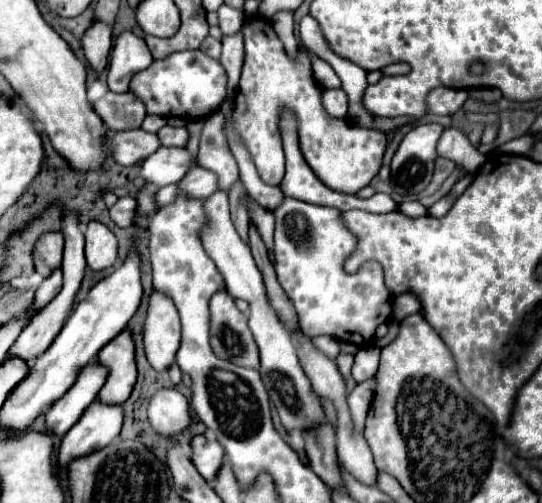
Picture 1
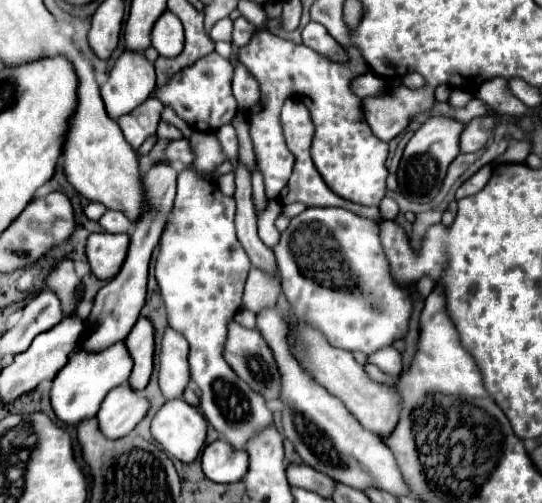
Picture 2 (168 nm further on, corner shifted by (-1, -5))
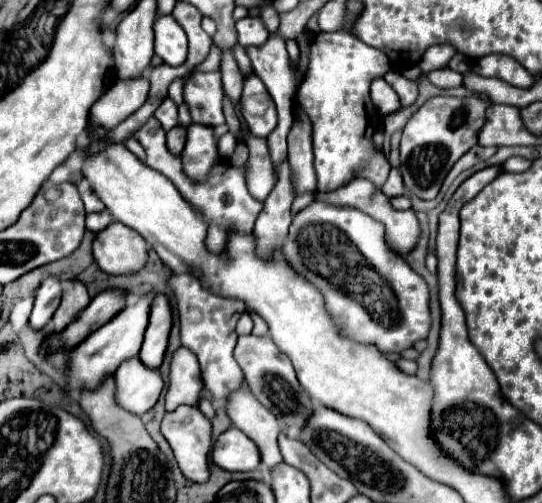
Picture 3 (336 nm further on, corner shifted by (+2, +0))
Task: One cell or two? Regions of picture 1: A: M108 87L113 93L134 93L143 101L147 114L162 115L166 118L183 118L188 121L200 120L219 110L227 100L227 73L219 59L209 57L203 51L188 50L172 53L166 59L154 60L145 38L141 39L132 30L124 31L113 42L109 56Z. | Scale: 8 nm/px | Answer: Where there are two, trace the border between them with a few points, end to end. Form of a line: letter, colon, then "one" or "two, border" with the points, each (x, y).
A: two, border (155, 60), (131, 79), (129, 83), (130, 91)

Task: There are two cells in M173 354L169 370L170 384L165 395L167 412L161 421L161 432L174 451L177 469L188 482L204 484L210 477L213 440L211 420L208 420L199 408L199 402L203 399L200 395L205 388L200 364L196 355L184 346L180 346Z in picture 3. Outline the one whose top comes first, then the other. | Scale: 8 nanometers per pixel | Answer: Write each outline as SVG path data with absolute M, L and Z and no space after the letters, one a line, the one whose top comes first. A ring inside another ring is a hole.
M180 346L173 354L169 370L170 384L165 395L165 409L171 412L182 405L199 407L199 402L203 399L200 395L205 385L198 359L184 346Z
M182 405L175 411L166 412L161 421L161 432L174 451L177 469L188 479L188 482L204 484L209 481L213 450L212 425L211 420L200 412L200 408Z

